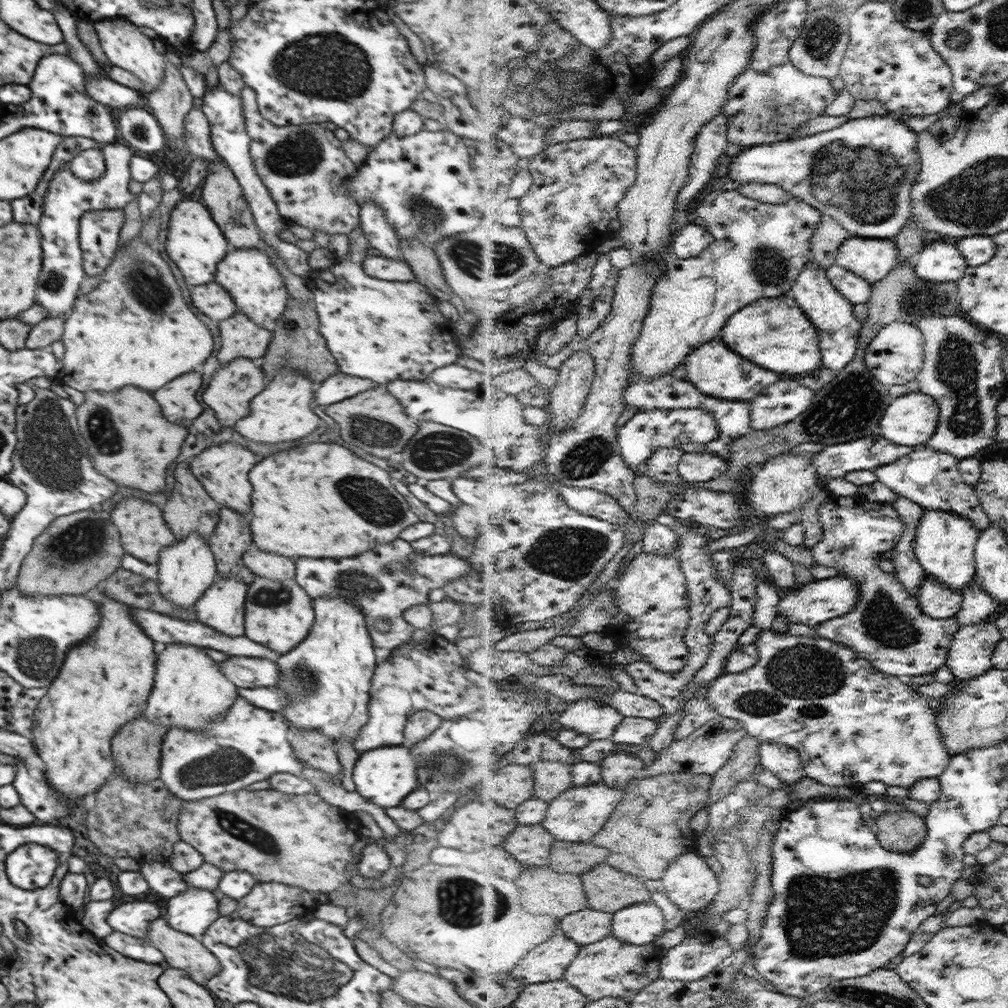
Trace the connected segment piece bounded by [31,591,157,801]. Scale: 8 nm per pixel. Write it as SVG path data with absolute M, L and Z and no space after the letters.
M103 591L101 593L102 600L98 602L98 607L102 618L98 630L94 630L84 644L66 654L57 678L36 707L31 726L32 744L46 764L46 780L54 786L55 792L68 801L96 793L106 784L108 776L114 774L116 764L111 754L111 740L126 722L144 714L155 682L157 655L152 638L140 630L138 624L134 624L130 614L132 607L110 598Z

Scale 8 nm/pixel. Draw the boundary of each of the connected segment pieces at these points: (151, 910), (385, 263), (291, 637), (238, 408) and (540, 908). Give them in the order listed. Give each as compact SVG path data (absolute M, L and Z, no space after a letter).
M128 902L120 904L112 910L107 917L107 924L114 930L144 938L148 924L160 916L160 908L150 902Z
M369 255L362 260L362 267L368 276L380 280L410 282L416 279L412 267L404 260Z
M254 576L245 602L244 634L246 638L268 646L276 654L286 654L310 634L314 624L313 600L295 579L270 580Z
M238 358L222 364L214 372L203 393L203 401L215 412L215 418L223 428L235 426L239 421L250 415L250 402L262 389L265 388L265 372L258 362L250 358Z
M526 865L518 883L520 884L520 900L523 900L524 908L530 914L546 916L546 918L558 918L562 921L566 916L580 912L588 906L588 896L584 890L584 880L578 873L558 873L551 866Z

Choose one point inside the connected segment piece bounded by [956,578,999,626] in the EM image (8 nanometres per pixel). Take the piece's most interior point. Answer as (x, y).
(978, 605)

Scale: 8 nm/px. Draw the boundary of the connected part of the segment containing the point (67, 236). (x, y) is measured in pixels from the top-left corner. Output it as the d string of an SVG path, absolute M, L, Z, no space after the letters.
M114 141L105 143L101 151L106 166L102 177L92 181L84 181L76 177L70 169L70 164L66 163L64 167L60 168L60 171L54 173L54 177L50 179L48 190L44 194L42 217L37 225L44 258L42 259L42 270L39 272L35 299L35 304L42 305L46 309L46 318L44 319L62 317L62 315L71 312L75 300L80 294L80 284L86 278L86 271L82 267L80 239L78 239L79 223L84 212L122 209L137 197L131 194L128 188L128 184L132 180L129 164L133 154L130 149Z

